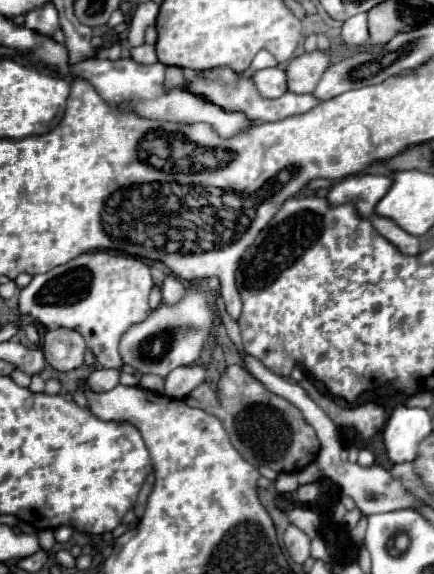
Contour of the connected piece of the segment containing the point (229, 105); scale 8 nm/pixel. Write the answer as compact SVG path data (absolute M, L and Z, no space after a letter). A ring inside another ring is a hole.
M221 67L217 71L203 71L203 75L191 83L187 83L189 91L197 91L199 95L205 95L207 99L213 99L213 103L225 107L227 111L245 111L245 115L249 115L249 119L253 121L279 121L285 117L293 117L299 113L307 113L313 107L319 105L319 99L313 93L307 95L293 95L293 93L285 93L279 99L261 99L261 95L257 95L257 89L253 87L251 79L239 77L235 71L229 71L227 67Z

